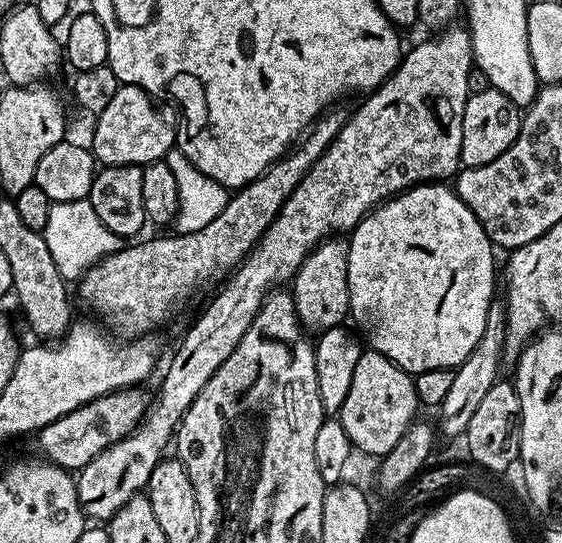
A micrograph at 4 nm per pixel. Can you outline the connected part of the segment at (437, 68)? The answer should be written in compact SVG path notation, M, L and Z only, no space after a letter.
M458 28L441 30L437 35L431 36L434 37L431 41L422 41L415 49L407 48L394 74L373 90L355 113L351 112L347 116L336 139L332 139L326 153L316 159L304 179L300 179L296 191L288 195L278 217L272 219L257 245L250 250L241 265L233 270L232 276L225 282L227 285L207 303L206 310L191 323L190 330L183 335L182 342L179 343L178 350L162 377L158 397L156 393L138 428L112 447L100 451L100 455L96 455L96 459L89 461L77 474L80 507L87 518L94 520L95 517L98 520L95 522L98 523L109 522L110 518L116 515L116 511L120 511L120 507L128 503L128 499L139 496L145 490L152 471L159 461L163 460L165 453L162 452L165 451L166 444L169 441L171 444L178 426L182 424L182 417L188 407L192 407L196 395L200 395L204 383L208 383L208 379L216 375L220 363L224 363L224 359L232 355L236 343L240 343L244 331L248 331L252 319L262 310L262 303L271 290L281 286L278 285L281 281L289 282L293 279L306 256L321 241L327 240L331 235L342 235L353 230L371 209L377 209L383 201L397 197L416 185L445 182L459 172L464 107L471 94L468 75L470 70L475 68L475 63L469 28Z

